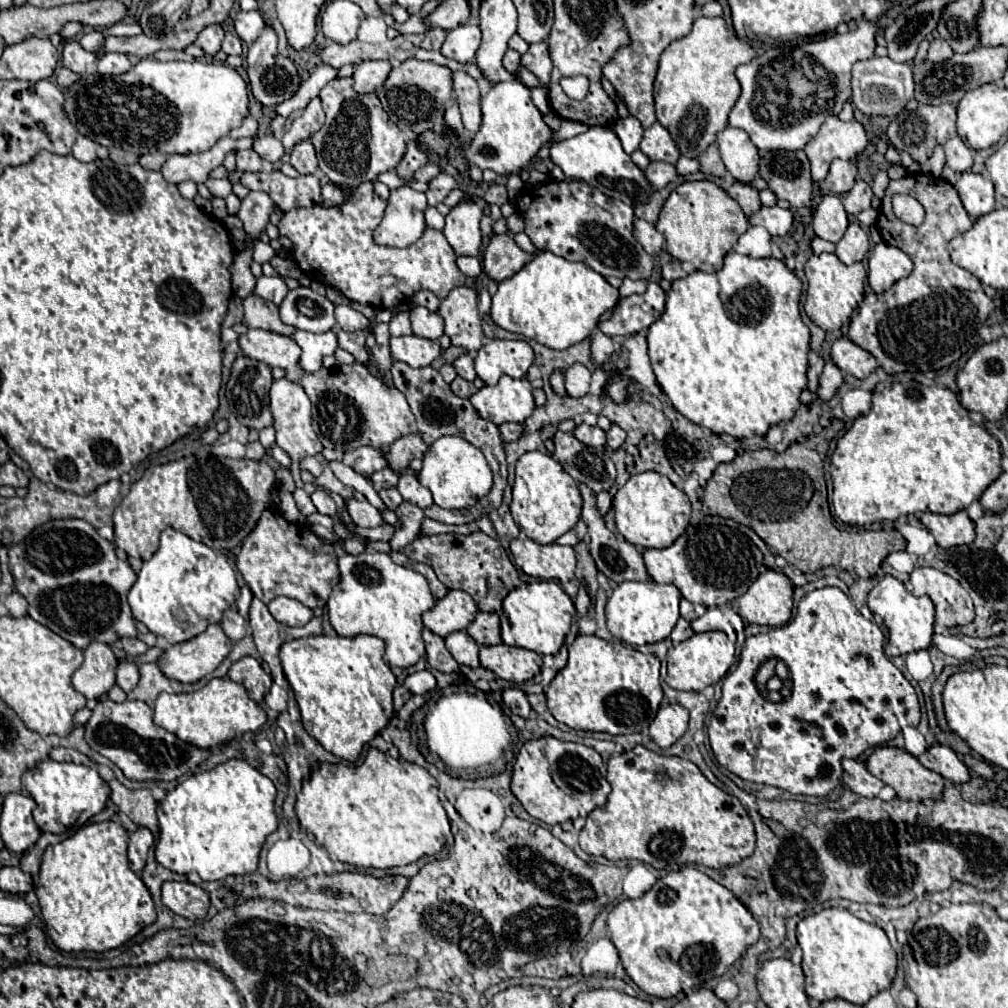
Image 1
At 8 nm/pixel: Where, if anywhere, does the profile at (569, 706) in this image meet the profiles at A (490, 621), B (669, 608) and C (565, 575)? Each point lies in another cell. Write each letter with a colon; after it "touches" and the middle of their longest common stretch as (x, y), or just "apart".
A: apart
B: touches (627, 643)
C: apart

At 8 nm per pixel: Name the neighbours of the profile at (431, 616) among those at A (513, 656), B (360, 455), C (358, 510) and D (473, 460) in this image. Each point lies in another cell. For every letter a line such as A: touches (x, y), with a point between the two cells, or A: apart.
A: apart
B: apart
C: apart
D: apart

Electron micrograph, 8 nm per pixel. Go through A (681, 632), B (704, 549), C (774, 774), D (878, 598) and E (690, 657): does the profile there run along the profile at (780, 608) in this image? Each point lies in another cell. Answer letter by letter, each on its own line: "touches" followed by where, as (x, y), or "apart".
A: apart
B: touches (748, 587)
C: touches (782, 624)
D: apart
E: apart

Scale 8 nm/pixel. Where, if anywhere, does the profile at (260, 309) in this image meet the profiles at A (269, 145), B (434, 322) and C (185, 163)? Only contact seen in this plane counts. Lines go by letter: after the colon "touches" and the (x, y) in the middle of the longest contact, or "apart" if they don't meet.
A: apart
B: apart
C: apart

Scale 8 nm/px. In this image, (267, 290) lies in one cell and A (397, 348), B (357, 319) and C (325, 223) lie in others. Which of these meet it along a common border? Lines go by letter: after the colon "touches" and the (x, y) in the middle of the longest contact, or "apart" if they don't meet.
A: apart
B: apart
C: apart

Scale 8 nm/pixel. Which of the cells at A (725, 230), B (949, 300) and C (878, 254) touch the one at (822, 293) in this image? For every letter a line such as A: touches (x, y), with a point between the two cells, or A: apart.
A: apart
B: touches (851, 316)
C: touches (866, 271)

